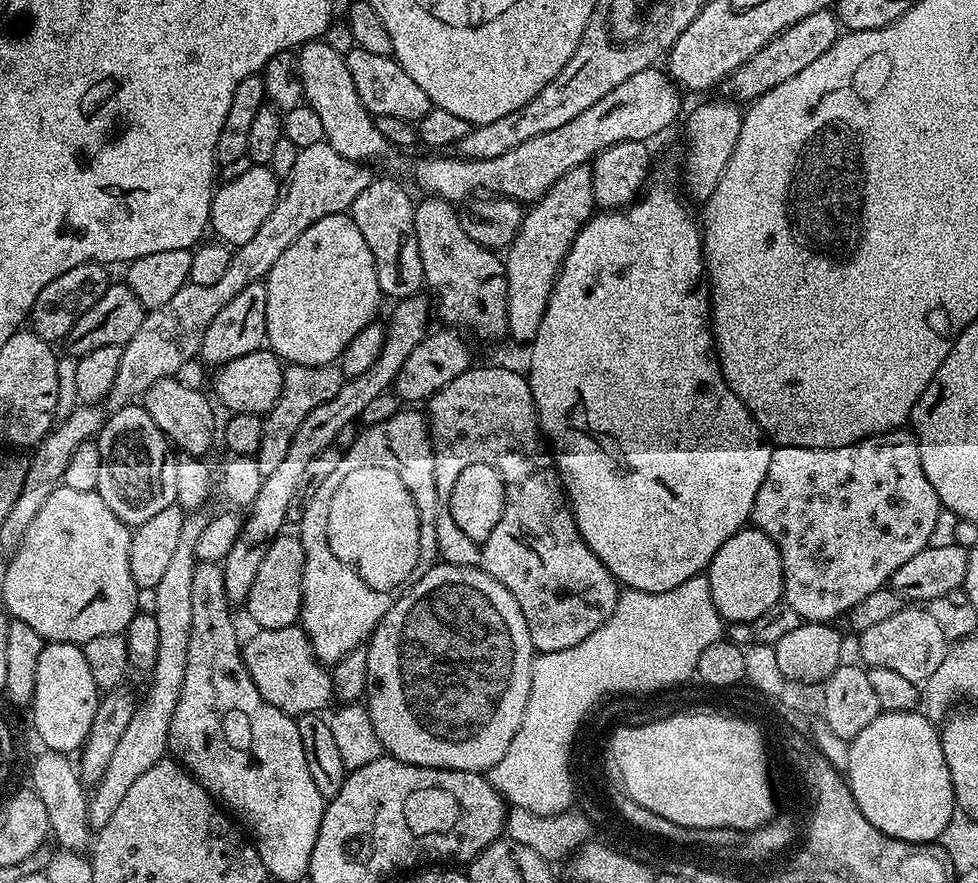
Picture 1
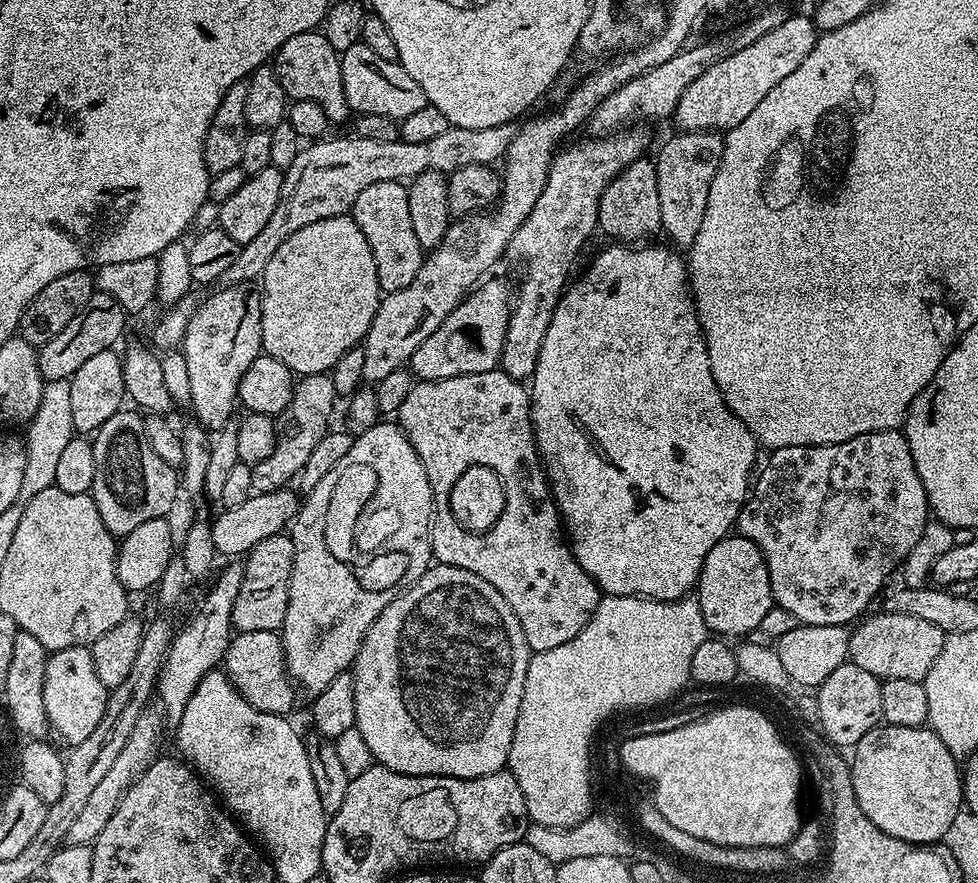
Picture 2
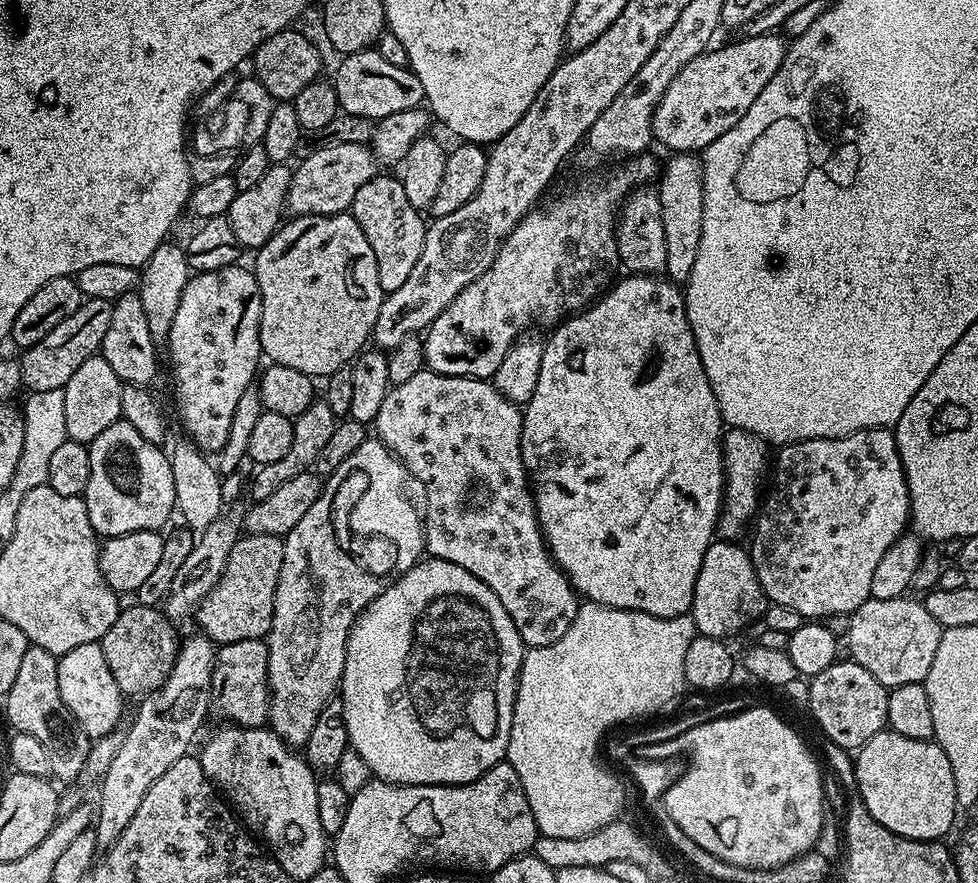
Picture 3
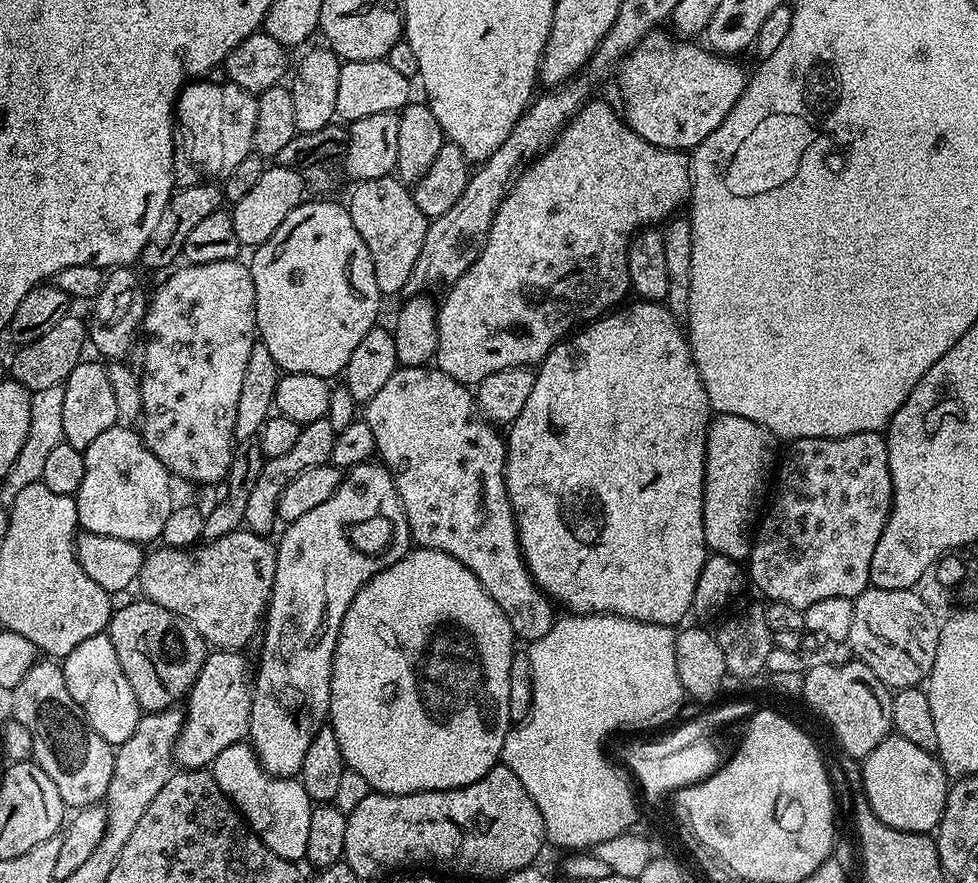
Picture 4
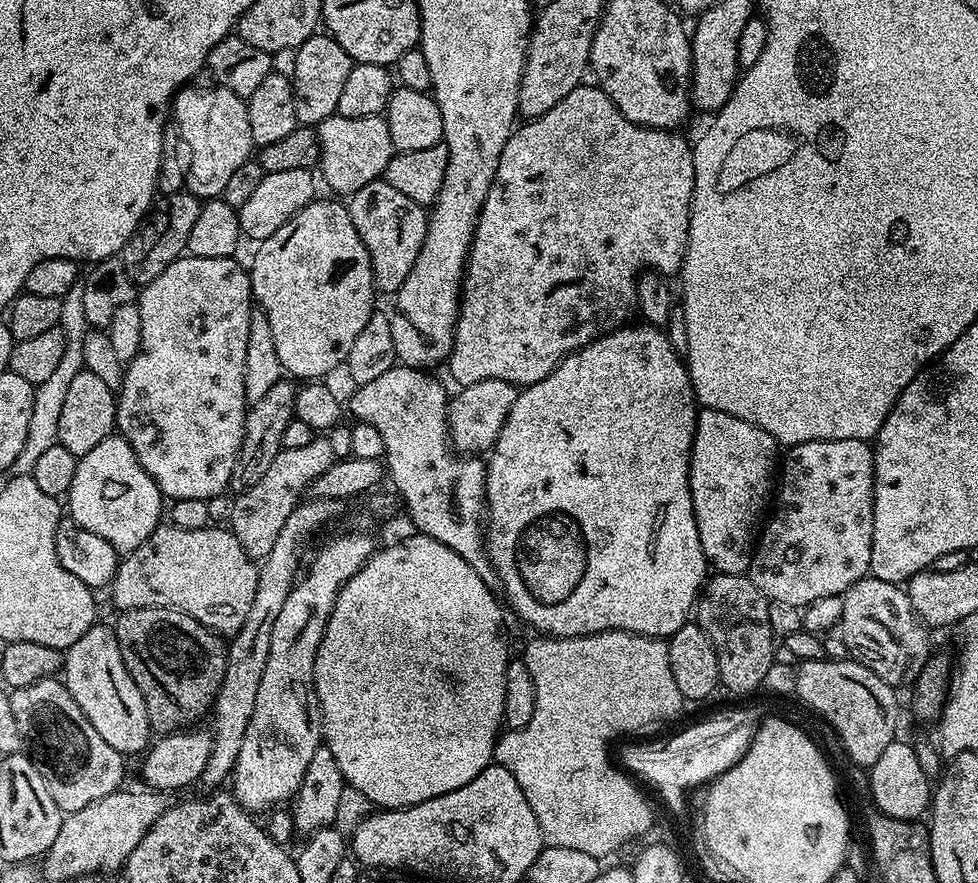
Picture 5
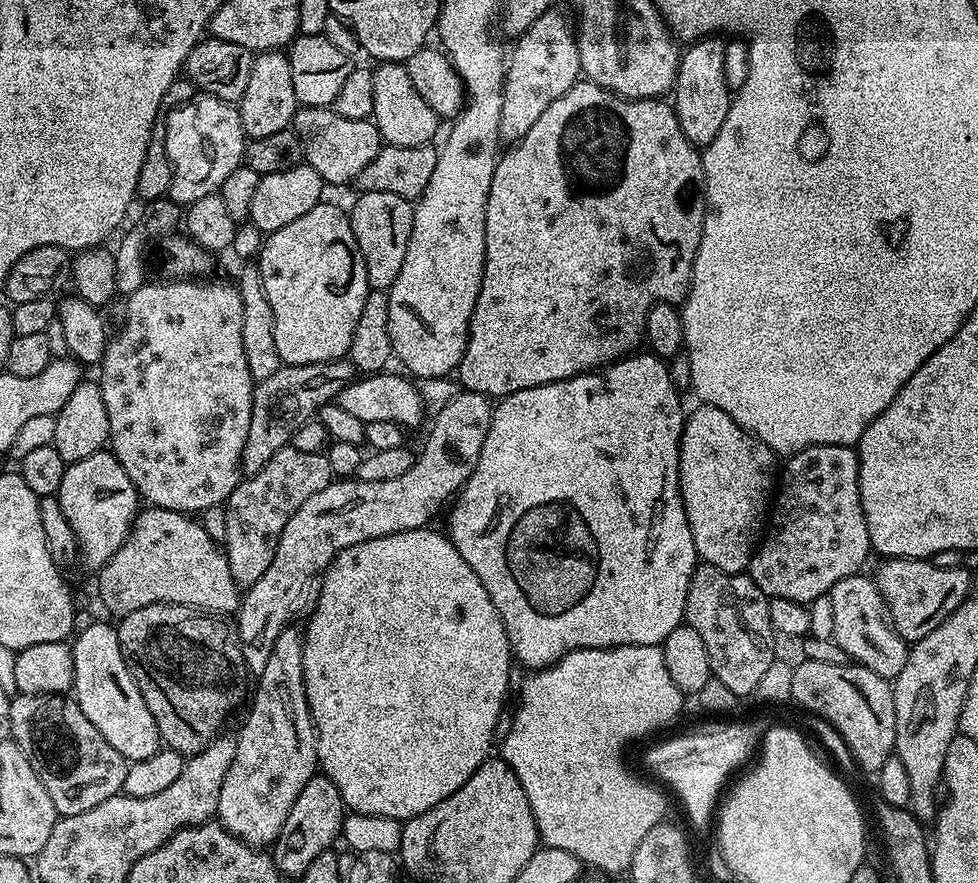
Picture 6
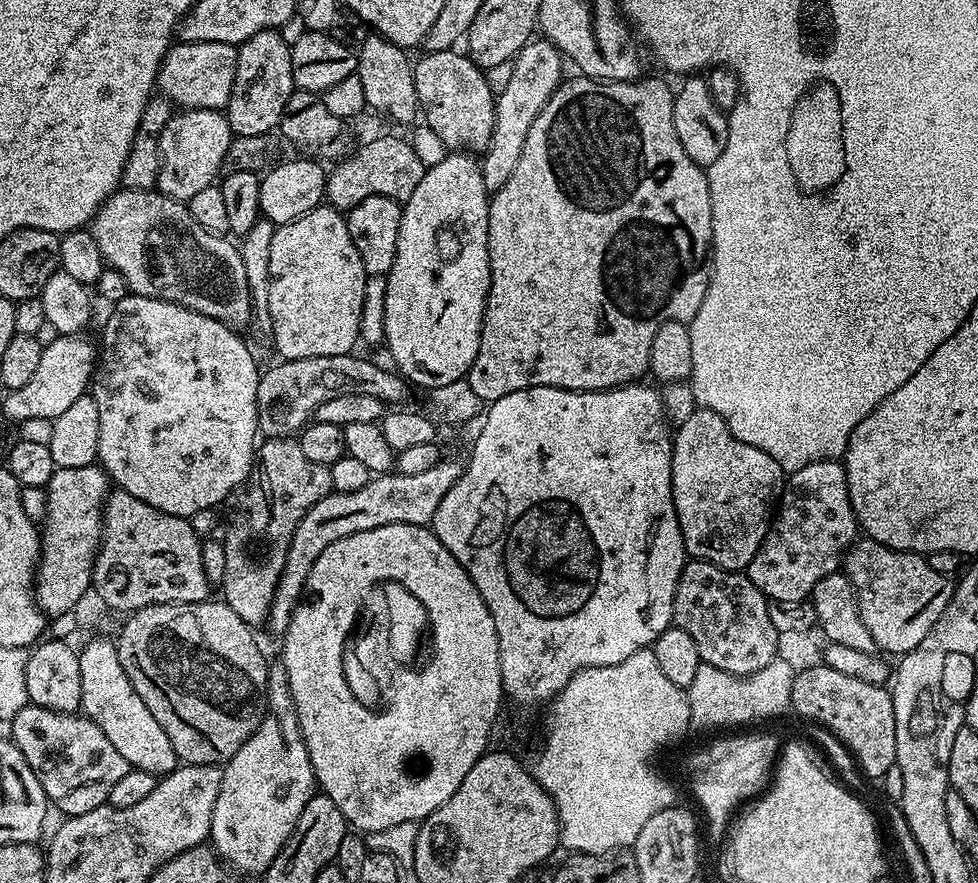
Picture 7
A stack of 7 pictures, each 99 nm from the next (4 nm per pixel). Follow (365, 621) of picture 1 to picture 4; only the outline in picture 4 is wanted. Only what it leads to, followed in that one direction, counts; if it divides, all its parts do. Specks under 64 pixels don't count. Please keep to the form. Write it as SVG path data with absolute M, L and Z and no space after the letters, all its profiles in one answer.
M322 502L322 506L314 506L310 514L302 514L302 518L291 521L276 544L276 573L262 624L264 645L260 648L260 665L254 668L252 713L247 734L261 766L274 778L299 777L302 758L306 758L306 750L310 750L316 731L328 718L332 663L342 618L346 618L354 594L376 575L376 564L372 564L372 560L353 547L348 548L348 540L344 540L344 524L348 524L348 520L356 520L356 504L352 504L352 516L348 516L348 504Z

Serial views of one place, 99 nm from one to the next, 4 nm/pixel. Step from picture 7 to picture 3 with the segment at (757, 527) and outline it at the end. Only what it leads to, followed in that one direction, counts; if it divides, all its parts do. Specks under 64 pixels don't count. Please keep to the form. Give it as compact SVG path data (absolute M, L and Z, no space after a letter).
M728 428L723 433L724 446L724 504L720 507L720 517L716 523L716 530L721 540L739 541L740 535L749 531L758 505L762 500L760 483L765 483L766 473L770 468L769 445L762 438L750 434L741 428Z

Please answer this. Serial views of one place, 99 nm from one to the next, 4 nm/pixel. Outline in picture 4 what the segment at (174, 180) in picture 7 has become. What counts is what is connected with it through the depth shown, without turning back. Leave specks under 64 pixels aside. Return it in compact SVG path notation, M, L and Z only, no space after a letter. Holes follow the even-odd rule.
M189 82L180 90L176 102L175 119L184 127L188 140L192 143L195 163L209 177L223 178L229 176L253 151L252 139L254 126L258 122L258 106L256 96L237 84L225 82ZM205 83L205 84L204 84ZM208 171L208 172L207 172ZM217 176L217 177L214 177Z

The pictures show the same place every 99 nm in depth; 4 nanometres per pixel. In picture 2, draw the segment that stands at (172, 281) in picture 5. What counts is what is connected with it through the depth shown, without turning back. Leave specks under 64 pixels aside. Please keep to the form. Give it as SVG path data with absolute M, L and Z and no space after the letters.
M252 286L235 288L217 287L213 296L199 301L190 322L186 326L186 334L182 345L182 353L186 360L187 373L190 376L190 394L192 395L191 411L196 411L195 419L205 429L219 430L233 419L232 411L238 408L238 386L242 382L242 374L250 370L250 362L262 355L262 310L260 309L259 291Z

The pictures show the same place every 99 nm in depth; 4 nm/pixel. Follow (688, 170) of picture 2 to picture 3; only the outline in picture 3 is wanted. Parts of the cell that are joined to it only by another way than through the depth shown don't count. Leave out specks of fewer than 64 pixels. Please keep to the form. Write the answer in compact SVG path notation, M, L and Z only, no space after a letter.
M678 152L667 157L658 176L660 194L660 217L662 231L666 233L667 279L677 286L688 283L690 270L694 270L694 261L698 258L698 245L702 243L702 206L704 205L704 187L702 186L702 160L691 152Z

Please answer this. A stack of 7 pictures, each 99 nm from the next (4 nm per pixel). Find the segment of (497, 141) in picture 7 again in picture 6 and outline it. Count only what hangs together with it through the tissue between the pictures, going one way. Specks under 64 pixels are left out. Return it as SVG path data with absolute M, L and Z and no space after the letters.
M549 10L538 18L515 41L510 48L510 55L504 69L504 89L502 90L502 118L498 118L500 139L504 142L519 142L542 118L542 110L546 110L566 90L570 90L581 79L580 59L578 58L578 42L574 24L557 10Z

